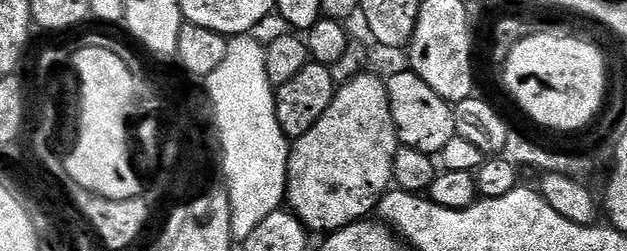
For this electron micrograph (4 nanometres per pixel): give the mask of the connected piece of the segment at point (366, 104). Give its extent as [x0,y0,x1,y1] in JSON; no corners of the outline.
[287,72,400,232]

